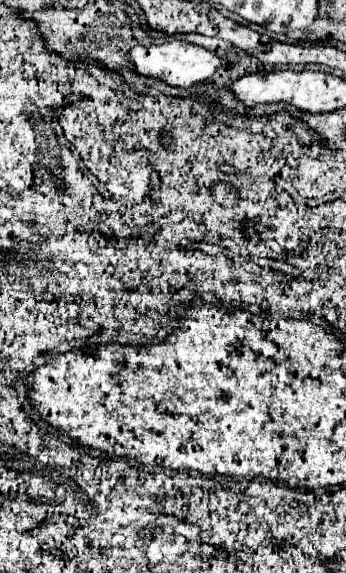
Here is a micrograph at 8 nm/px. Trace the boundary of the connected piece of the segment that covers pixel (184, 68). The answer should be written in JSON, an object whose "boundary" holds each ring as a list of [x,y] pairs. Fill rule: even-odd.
{"boundary":[[[170,40],[160,46],[158,44],[134,46],[126,58],[138,76],[158,78],[174,88],[190,88],[198,82],[204,82],[208,76],[212,76],[212,72],[216,72],[216,68],[220,68],[220,58],[216,54],[208,52],[202,46],[196,46],[190,42],[178,42],[178,40]]]}

